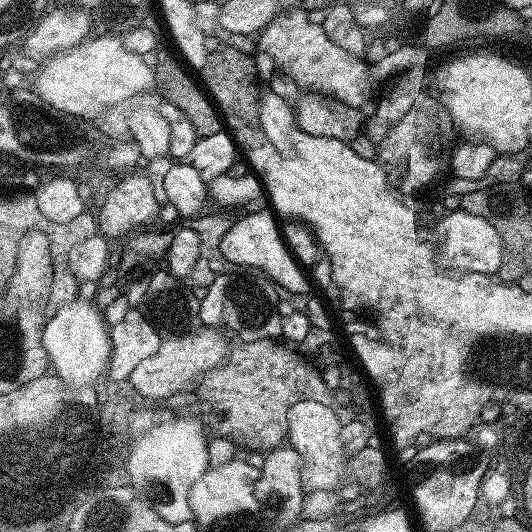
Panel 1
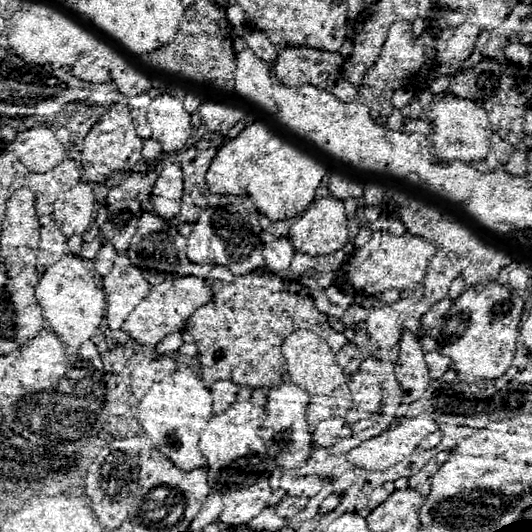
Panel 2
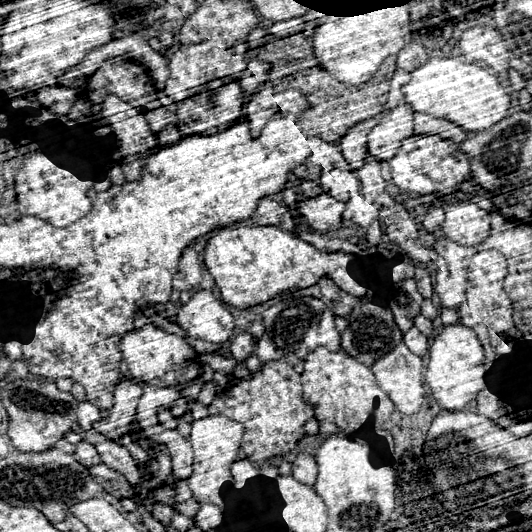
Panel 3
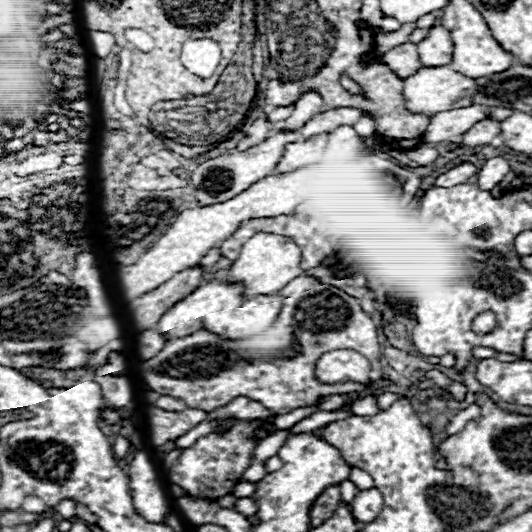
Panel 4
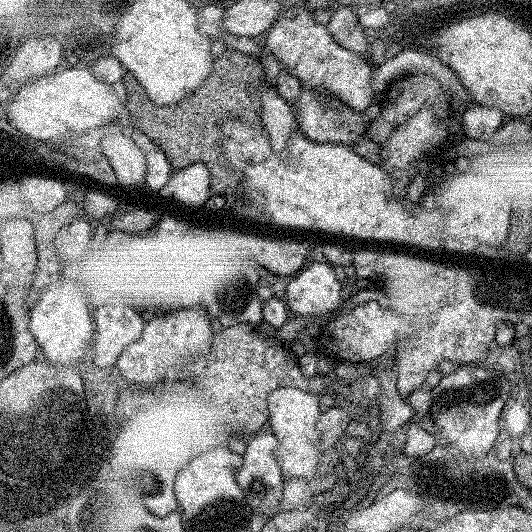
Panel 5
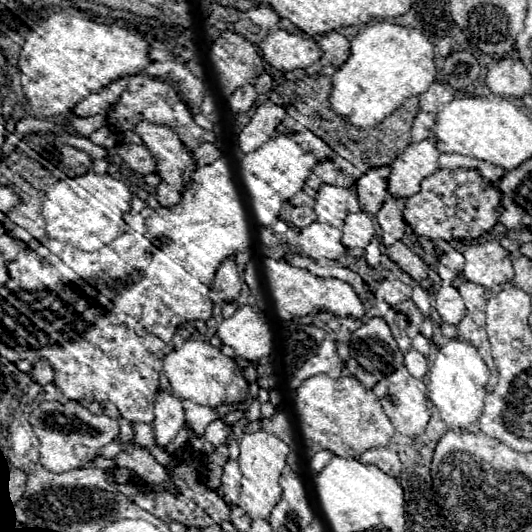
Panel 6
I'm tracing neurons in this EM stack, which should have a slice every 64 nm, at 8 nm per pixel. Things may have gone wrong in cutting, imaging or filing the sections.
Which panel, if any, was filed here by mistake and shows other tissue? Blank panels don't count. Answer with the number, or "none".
4

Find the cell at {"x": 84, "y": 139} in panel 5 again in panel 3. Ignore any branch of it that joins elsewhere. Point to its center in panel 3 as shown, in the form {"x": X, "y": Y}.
{"x": 425, "y": 126}

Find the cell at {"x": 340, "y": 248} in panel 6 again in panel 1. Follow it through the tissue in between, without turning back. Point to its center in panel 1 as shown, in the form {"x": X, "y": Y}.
{"x": 231, "y": 192}

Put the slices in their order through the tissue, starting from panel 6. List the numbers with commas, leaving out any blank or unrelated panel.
6, 3, 5, 1, 2

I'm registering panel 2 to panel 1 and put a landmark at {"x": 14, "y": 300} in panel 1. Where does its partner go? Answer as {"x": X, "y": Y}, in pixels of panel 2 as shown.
{"x": 4, "y": 258}

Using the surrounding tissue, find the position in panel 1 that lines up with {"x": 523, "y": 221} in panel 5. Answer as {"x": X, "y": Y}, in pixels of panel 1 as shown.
{"x": 514, "y": 255}

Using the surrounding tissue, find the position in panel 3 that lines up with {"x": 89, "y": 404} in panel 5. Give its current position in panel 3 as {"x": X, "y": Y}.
{"x": 418, "y": 448}

